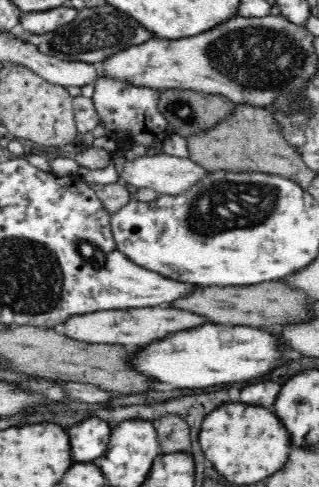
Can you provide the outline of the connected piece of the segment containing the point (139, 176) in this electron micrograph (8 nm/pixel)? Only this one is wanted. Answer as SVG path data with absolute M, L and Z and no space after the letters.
M143 155L125 161L118 172L118 180L137 188L152 188L159 195L179 195L201 180L207 171L189 157L171 155Z

